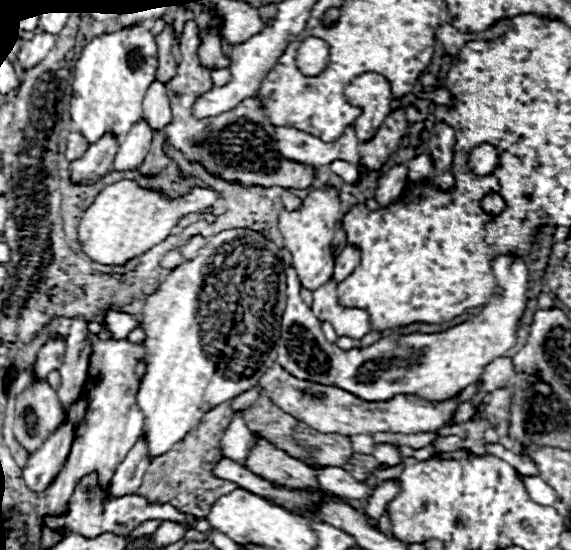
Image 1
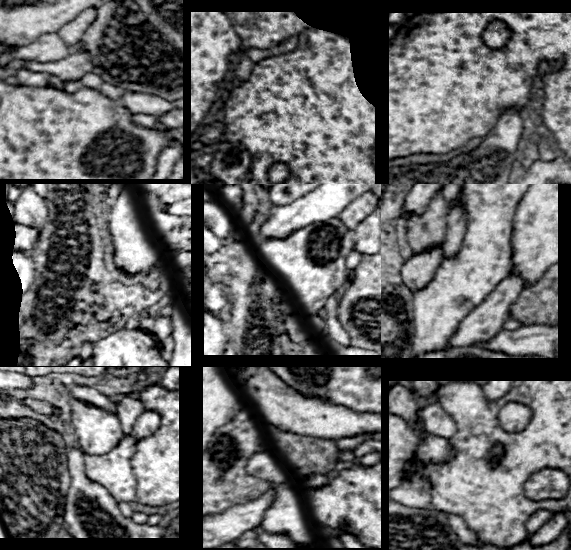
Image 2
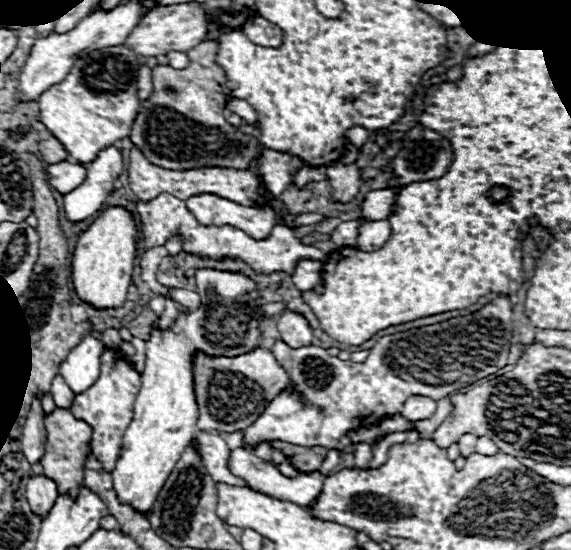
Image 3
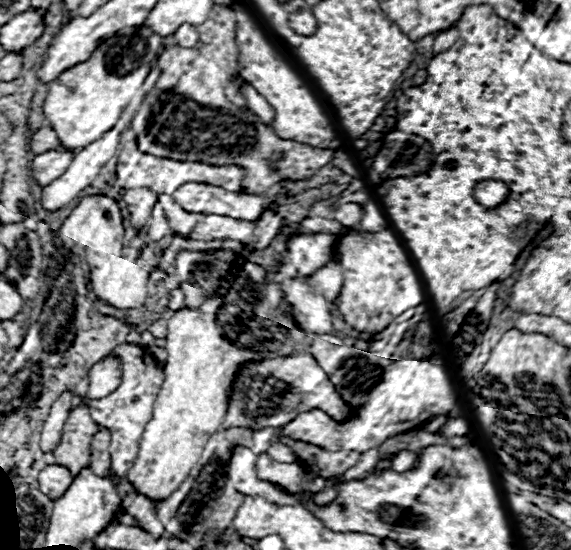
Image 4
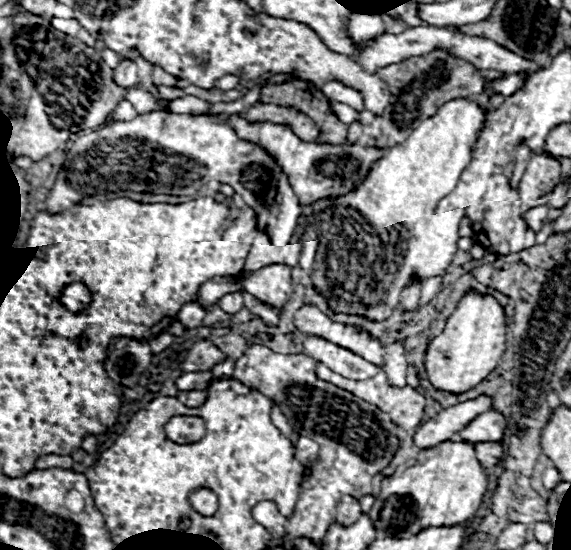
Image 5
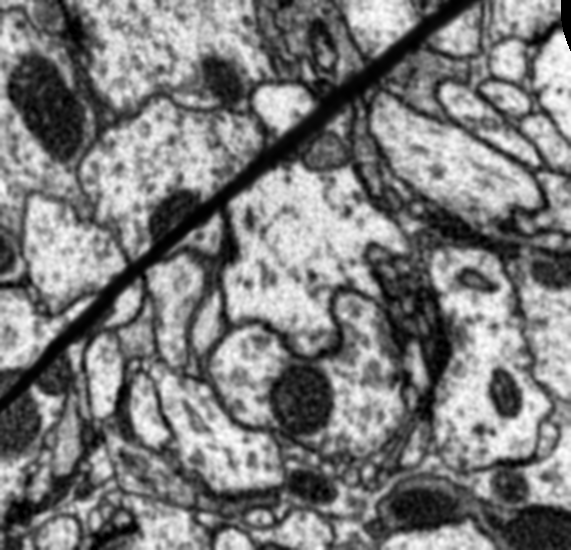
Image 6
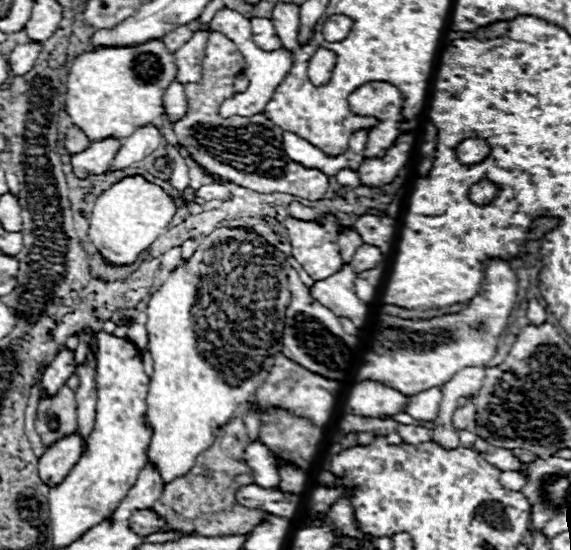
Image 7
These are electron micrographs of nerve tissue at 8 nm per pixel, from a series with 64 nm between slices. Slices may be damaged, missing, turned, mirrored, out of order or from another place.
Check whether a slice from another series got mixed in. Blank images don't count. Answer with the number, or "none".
6

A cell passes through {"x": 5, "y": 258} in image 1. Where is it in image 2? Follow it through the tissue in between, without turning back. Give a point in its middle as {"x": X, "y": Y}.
{"x": 20, "y": 238}

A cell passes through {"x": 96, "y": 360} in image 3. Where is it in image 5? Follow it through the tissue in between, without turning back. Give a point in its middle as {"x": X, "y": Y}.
{"x": 535, "y": 217}

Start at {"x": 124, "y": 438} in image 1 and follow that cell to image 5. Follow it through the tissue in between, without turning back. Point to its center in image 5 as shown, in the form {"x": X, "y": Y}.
{"x": 547, "y": 98}

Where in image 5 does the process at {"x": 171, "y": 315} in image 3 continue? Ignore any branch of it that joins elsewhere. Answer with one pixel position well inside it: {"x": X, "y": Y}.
{"x": 411, "y": 294}

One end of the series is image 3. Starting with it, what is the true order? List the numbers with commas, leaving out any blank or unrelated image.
3, 4, 5, 2, 7, 1

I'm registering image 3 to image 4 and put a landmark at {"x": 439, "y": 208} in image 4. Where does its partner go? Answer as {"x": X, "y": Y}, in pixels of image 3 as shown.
{"x": 451, "y": 211}

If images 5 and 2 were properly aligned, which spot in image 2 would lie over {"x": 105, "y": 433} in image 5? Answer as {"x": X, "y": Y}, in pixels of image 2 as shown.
{"x": 232, "y": 91}

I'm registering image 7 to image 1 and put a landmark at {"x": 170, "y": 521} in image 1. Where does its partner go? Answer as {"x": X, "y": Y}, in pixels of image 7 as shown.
{"x": 199, "y": 540}

